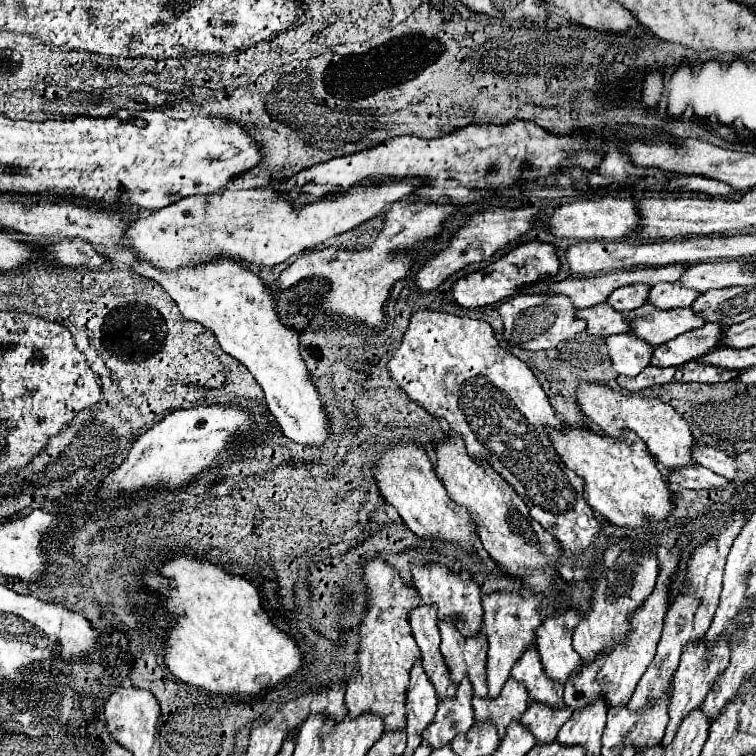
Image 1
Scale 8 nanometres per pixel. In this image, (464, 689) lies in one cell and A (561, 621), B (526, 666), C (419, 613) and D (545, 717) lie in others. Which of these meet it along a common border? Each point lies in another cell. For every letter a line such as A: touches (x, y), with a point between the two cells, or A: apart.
A: apart
B: apart
C: touches (449, 697)
D: apart

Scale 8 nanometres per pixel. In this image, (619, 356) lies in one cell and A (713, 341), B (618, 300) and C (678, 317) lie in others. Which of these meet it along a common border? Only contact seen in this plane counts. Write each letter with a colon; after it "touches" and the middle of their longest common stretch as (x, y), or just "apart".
A: touches (652, 355)
B: apart
C: touches (643, 339)

